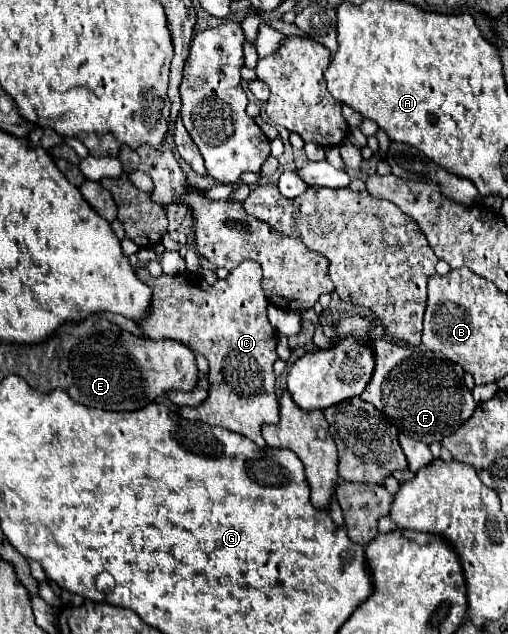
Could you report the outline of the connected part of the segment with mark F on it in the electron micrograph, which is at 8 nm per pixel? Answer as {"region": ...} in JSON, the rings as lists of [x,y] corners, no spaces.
{"region":[[[376,338],[370,344],[376,354],[376,372],[360,398],[374,404],[398,428],[398,432],[414,440],[420,440],[424,444],[442,442],[444,436],[458,430],[474,414],[474,398],[464,384],[462,366],[446,360],[444,356],[438,356],[438,352],[432,352],[420,346],[398,346],[398,344],[386,342],[384,338]]]}

